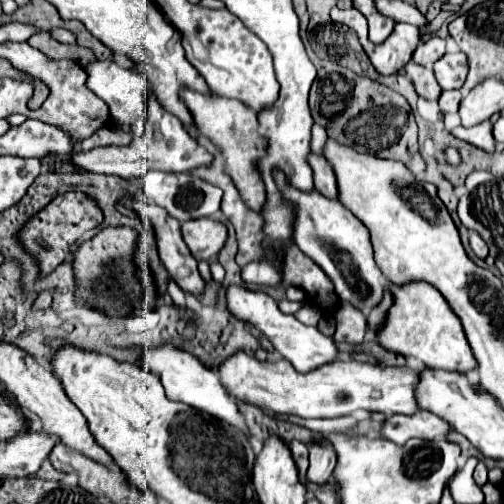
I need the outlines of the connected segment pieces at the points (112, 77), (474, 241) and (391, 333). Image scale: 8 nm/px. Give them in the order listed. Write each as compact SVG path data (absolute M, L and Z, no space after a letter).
M93 60L91 64L85 66L87 70L87 86L89 90L93 90L99 98L103 98L105 102L109 102L109 110L111 116L115 120L115 124L131 134L137 134L143 128L145 122L145 92L147 92L147 78L129 70L129 68L121 68L115 60Z
M471 232L471 248L479 258L487 258L487 244L481 240L481 236L477 232Z
M389 282L387 290L393 294L393 304L385 316L381 330L377 330L377 342L383 348L413 358L425 364L425 368L455 370L465 374L477 366L459 318L453 314L437 288L425 282L407 282L405 286Z

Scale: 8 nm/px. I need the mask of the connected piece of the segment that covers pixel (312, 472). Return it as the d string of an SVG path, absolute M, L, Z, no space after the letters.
M311 442L309 444L309 462L311 464L307 470L307 480L309 482L327 482L337 464L337 454L333 454L331 446Z

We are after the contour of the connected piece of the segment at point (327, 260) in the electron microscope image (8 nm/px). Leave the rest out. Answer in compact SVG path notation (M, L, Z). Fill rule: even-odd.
M277 174L277 186L281 186L281 194L285 194L285 198L297 206L297 222L293 222L293 244L325 270L325 274L335 284L335 294L341 300L351 302L367 316L381 302L387 282L375 264L367 228L339 200L325 198L323 194L317 194L317 190L293 190L293 186L285 186L285 178L281 178L281 174Z

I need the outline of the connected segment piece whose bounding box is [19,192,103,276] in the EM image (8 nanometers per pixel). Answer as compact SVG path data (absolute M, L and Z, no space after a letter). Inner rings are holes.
M67 192L57 196L47 208L43 208L39 214L35 214L35 218L29 220L29 226L25 226L21 230L21 244L37 256L39 266L43 276L49 274L51 270L55 270L61 262L65 262L71 246L91 234L93 230L97 230L103 222L103 212L99 210L99 206L95 204L95 200L91 200L89 196L85 196L83 192Z

